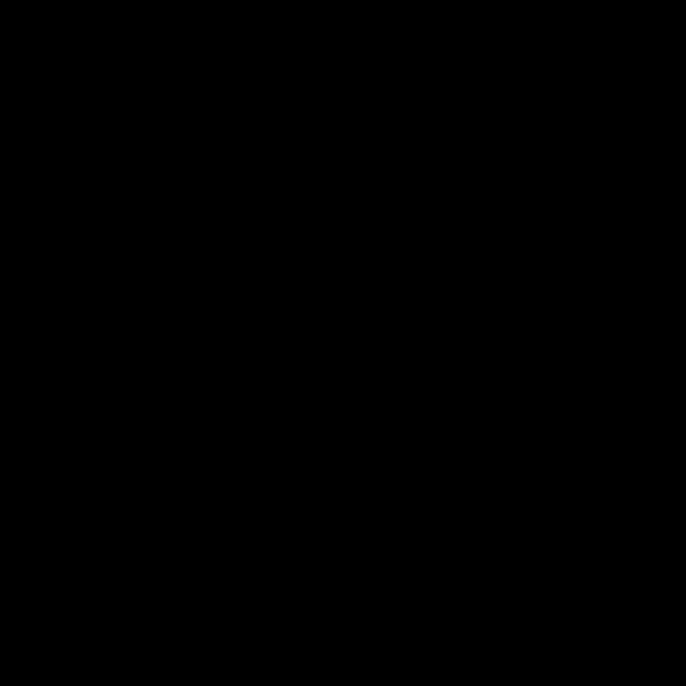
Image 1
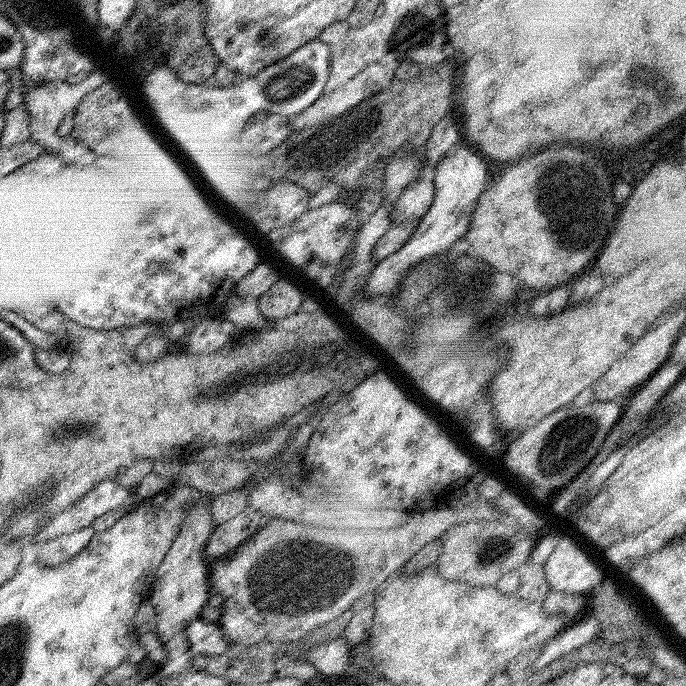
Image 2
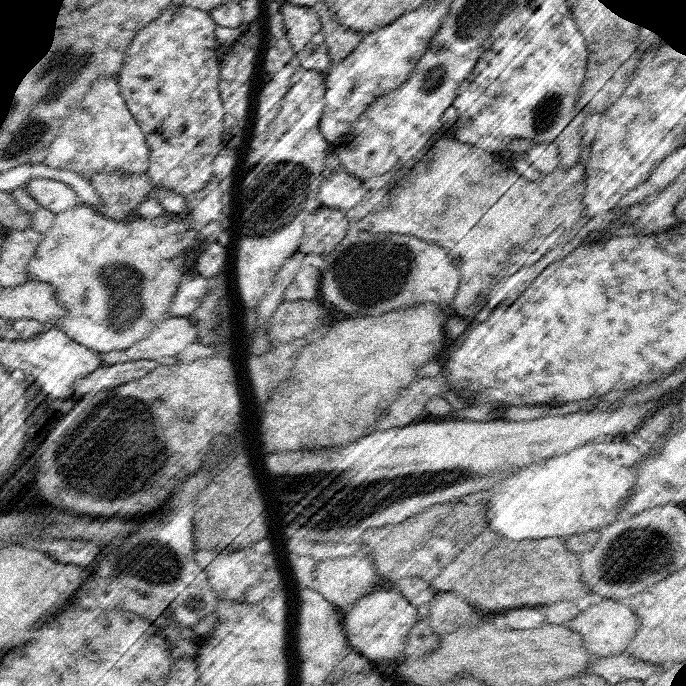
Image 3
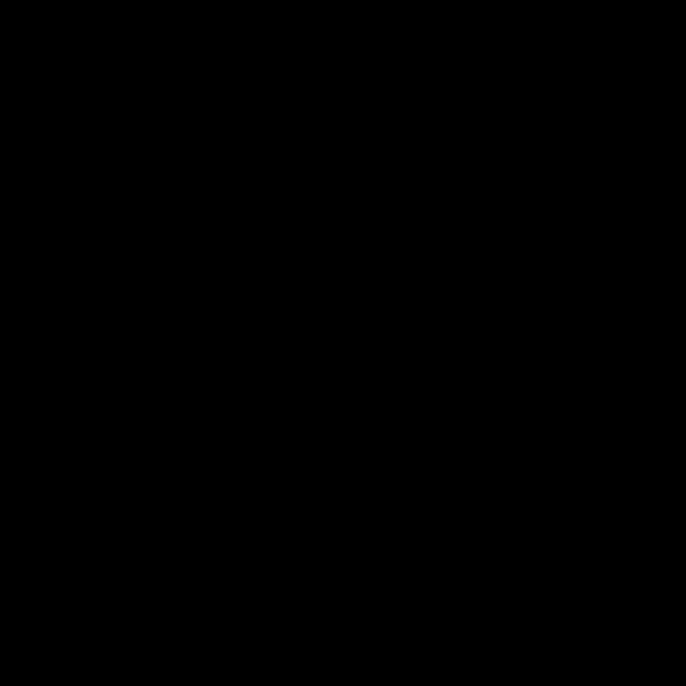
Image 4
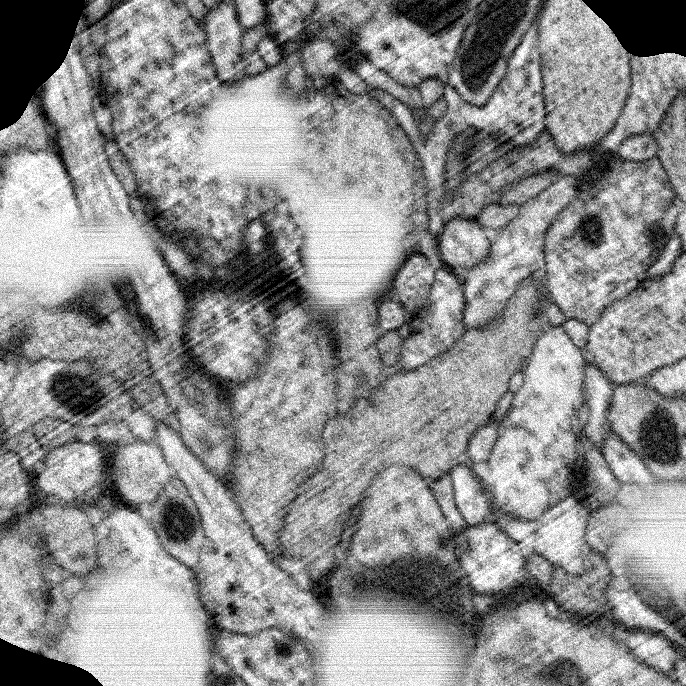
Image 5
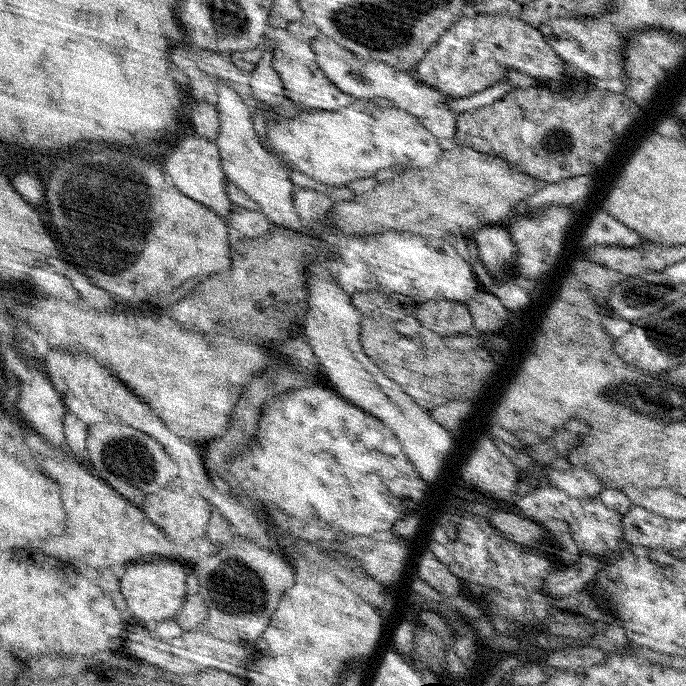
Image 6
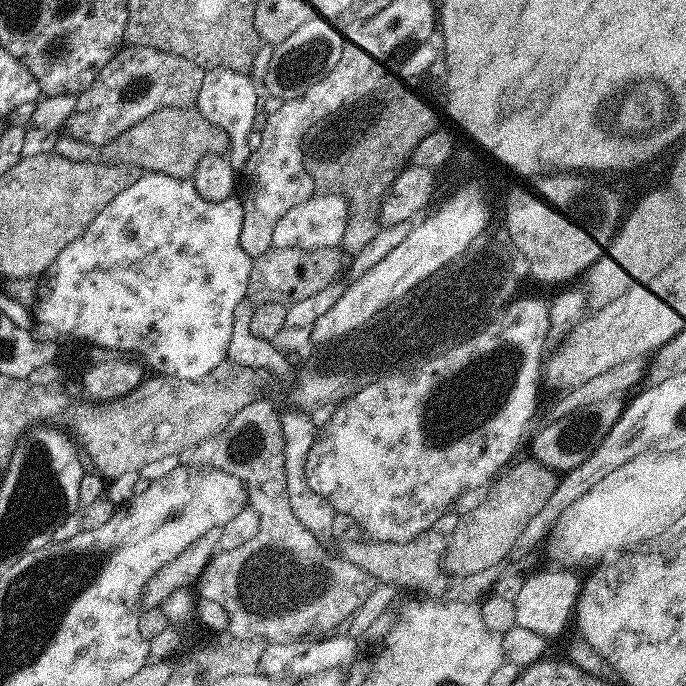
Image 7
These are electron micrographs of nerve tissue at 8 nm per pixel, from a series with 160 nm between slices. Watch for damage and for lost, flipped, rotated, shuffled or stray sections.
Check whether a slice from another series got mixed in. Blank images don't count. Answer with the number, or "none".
none

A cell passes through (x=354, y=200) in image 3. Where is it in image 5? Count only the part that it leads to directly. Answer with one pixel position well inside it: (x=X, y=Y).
(x=463, y=242)

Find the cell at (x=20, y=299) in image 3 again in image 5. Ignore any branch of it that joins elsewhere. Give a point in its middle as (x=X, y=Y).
(x=558, y=535)

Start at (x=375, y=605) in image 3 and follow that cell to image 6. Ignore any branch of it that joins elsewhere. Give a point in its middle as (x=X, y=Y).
(x=155, y=591)

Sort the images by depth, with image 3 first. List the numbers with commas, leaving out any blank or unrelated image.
3, 5, 6, 2, 7

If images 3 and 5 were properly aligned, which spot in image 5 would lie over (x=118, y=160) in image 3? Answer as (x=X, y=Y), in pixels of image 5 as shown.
(x=636, y=402)

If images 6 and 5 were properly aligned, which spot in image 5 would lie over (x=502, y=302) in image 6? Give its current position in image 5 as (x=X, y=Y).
(x=436, y=236)

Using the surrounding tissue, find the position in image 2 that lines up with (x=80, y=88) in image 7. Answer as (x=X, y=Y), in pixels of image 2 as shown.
(x=93, y=78)

